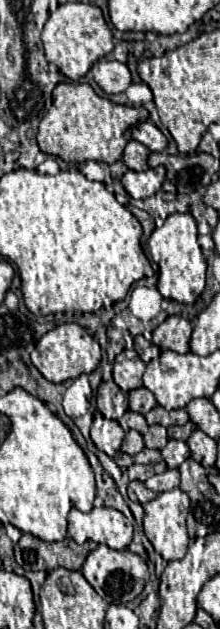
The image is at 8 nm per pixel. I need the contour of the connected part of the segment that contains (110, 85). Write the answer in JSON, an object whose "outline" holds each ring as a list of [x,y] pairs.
{"outline":[[[99,59],[93,67],[91,67],[93,79],[95,83],[107,93],[107,95],[115,95],[115,93],[123,93],[129,85],[131,85],[131,73],[129,69],[119,63],[119,61],[109,61],[109,59]]]}

